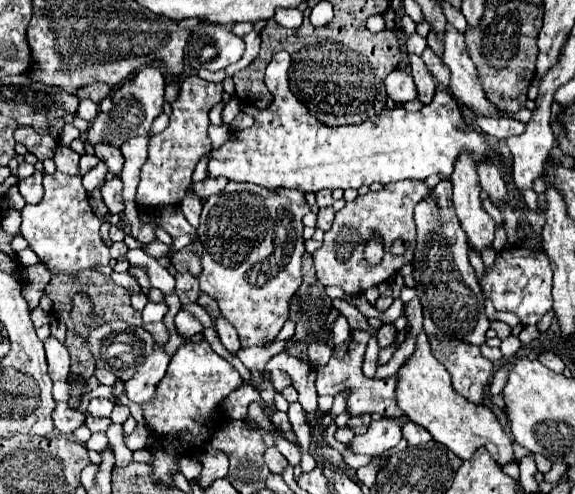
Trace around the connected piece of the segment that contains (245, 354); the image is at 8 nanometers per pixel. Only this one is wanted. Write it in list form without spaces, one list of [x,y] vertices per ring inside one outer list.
[[[292,337],[278,341],[268,348],[246,347],[246,349],[240,349],[240,351],[238,351],[238,357],[240,357],[240,361],[242,361],[248,369],[264,369],[264,363],[267,363],[274,355],[282,353],[288,345],[292,345],[292,343],[296,343],[296,341],[298,340]]]

